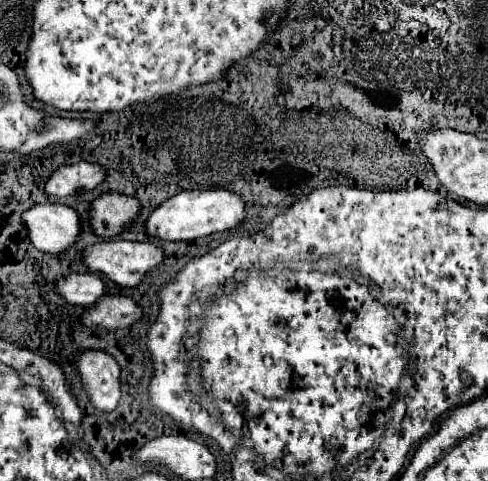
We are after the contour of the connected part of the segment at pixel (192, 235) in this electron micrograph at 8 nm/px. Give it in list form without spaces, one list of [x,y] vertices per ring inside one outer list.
[[[218,188],[218,190],[184,190],[164,204],[160,204],[148,218],[146,228],[150,236],[160,240],[198,240],[214,232],[226,232],[244,222],[246,204],[236,192]]]

